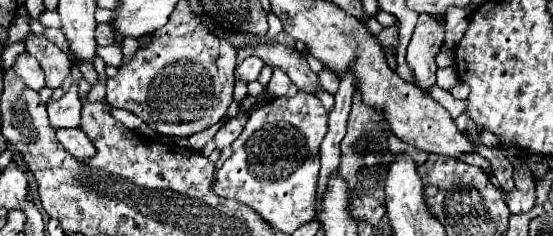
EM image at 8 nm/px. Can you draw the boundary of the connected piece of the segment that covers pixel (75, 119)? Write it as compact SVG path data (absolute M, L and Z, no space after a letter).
M71 82L71 88L59 100L47 100L49 124L53 130L61 128L79 128L81 126L81 100L79 100L79 82Z

